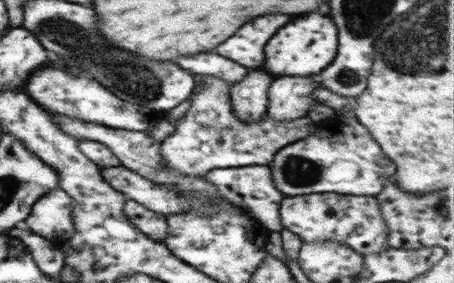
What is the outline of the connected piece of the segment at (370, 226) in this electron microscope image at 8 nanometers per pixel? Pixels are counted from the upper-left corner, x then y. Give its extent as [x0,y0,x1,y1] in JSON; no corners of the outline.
[280,193,390,256]

